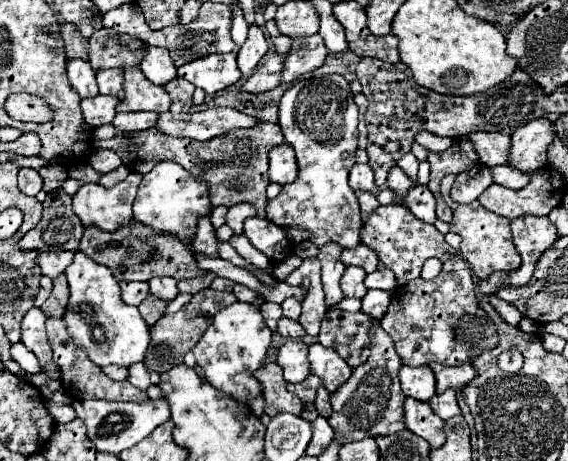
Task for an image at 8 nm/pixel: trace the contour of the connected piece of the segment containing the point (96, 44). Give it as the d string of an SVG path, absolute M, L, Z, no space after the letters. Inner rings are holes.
M99 29L89 37L89 63L95 71L101 69L127 69L127 67L137 67L143 59L145 49L139 51L127 51L125 47L119 45L117 33L113 29Z

